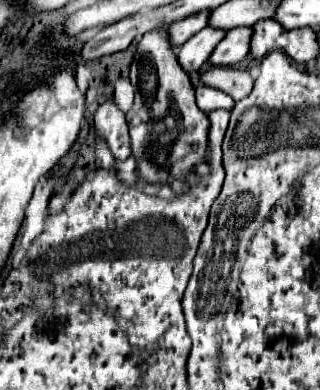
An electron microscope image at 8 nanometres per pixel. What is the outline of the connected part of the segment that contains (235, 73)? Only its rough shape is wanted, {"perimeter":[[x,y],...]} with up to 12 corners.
{"perimeter":[[214,66],[202,74],[206,86],[246,98],[252,76],[240,68]]}

